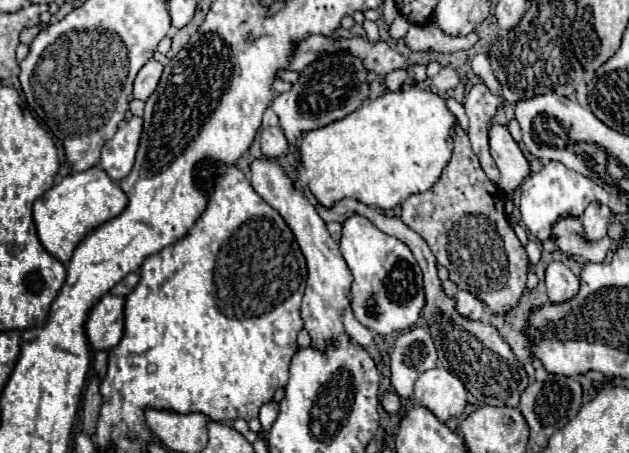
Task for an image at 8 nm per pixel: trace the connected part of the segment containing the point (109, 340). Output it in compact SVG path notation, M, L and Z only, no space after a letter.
M105 294L95 302L85 322L85 334L91 350L111 350L117 346L123 334L123 302L123 298L113 294Z

